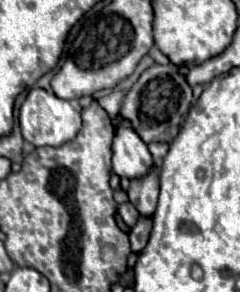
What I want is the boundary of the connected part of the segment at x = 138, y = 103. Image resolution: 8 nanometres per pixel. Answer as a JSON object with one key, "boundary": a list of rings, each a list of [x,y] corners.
{"boundary":[[[153,65],[127,91],[127,97],[123,101],[119,115],[127,117],[135,125],[135,131],[139,133],[139,137],[143,137],[145,143],[151,143],[151,141],[169,143],[177,137],[181,121],[191,107],[191,101],[193,101],[193,91],[185,83],[185,77],[177,73],[175,65]]]}

